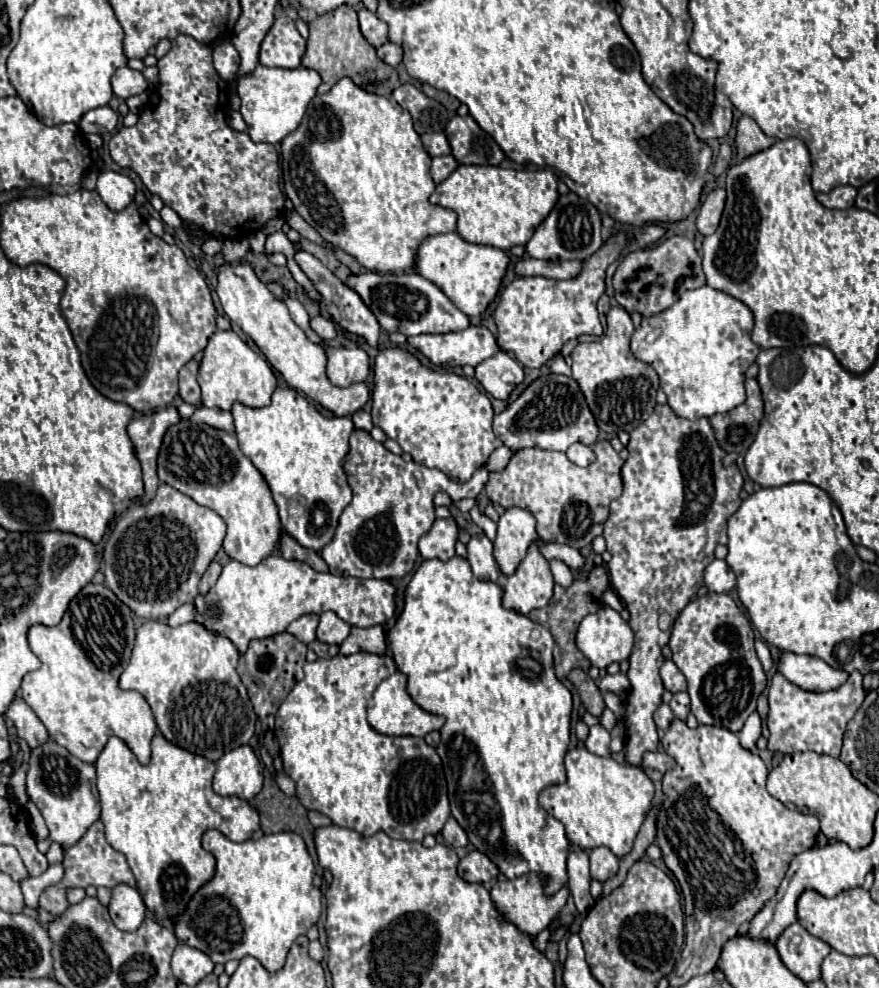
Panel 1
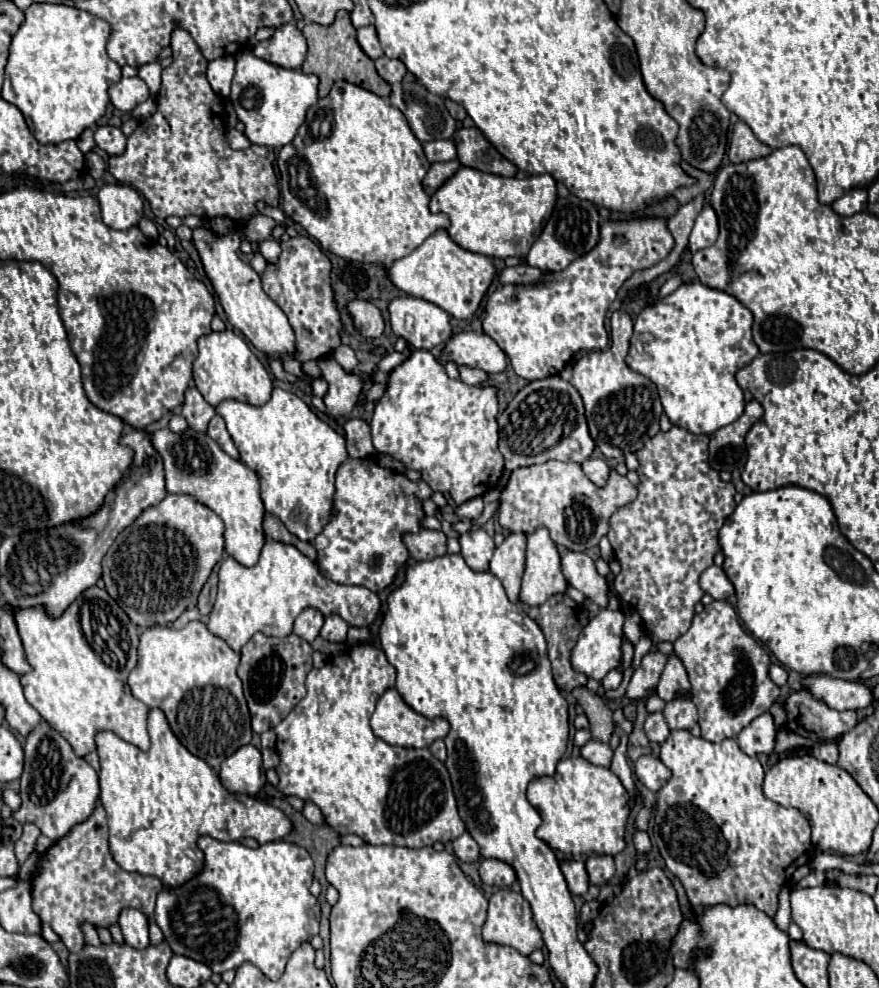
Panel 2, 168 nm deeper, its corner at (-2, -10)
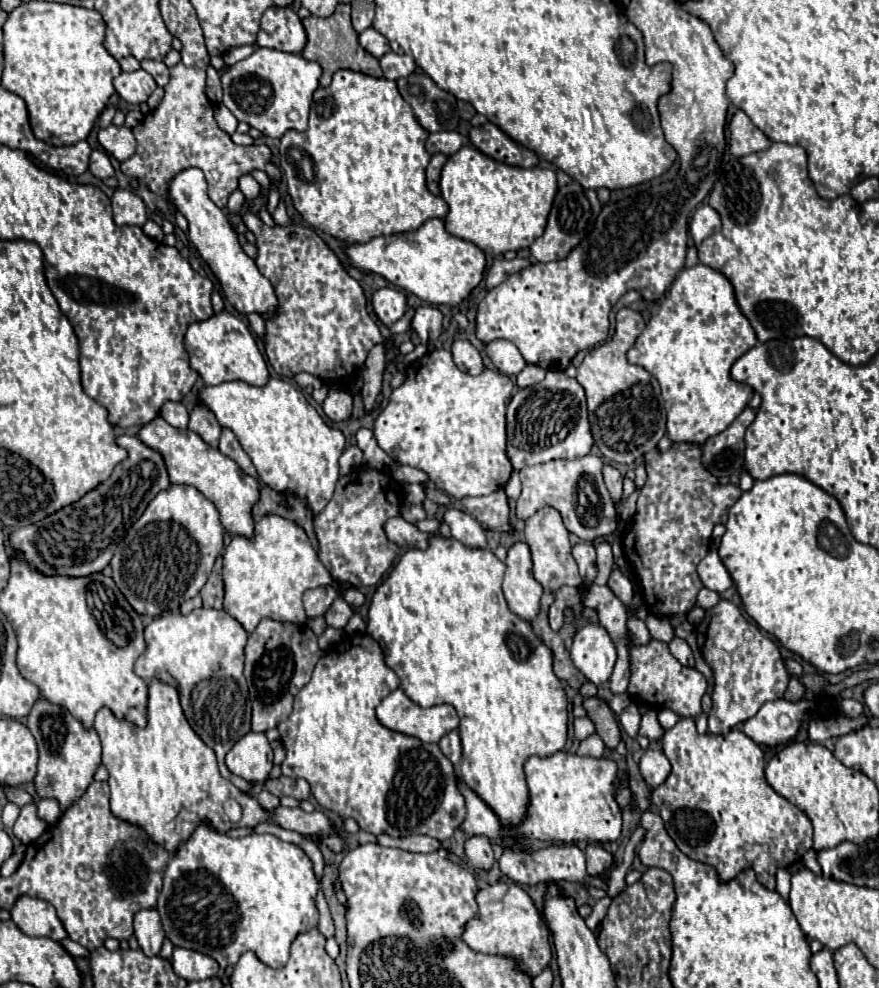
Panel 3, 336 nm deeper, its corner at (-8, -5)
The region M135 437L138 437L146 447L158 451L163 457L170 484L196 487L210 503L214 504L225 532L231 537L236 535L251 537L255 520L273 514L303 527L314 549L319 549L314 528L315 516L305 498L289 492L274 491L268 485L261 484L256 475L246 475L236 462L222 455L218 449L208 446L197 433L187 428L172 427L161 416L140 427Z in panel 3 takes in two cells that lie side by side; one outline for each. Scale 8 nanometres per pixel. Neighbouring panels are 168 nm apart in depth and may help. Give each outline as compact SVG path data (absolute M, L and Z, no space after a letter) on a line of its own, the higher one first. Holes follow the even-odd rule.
M161 416L140 427L135 437L163 457L170 484L196 487L210 503L214 504L225 532L231 537L236 535L251 537L255 522L252 517L252 506L260 498L261 482L256 475L246 475L236 462L222 455L218 449L208 446L197 433L187 428L172 427Z
M260 484L260 498L252 506L253 519L264 518L264 515L280 515L297 526L306 530L314 549L319 549L319 542L315 534L313 511L305 498L289 492L274 491L268 485Z

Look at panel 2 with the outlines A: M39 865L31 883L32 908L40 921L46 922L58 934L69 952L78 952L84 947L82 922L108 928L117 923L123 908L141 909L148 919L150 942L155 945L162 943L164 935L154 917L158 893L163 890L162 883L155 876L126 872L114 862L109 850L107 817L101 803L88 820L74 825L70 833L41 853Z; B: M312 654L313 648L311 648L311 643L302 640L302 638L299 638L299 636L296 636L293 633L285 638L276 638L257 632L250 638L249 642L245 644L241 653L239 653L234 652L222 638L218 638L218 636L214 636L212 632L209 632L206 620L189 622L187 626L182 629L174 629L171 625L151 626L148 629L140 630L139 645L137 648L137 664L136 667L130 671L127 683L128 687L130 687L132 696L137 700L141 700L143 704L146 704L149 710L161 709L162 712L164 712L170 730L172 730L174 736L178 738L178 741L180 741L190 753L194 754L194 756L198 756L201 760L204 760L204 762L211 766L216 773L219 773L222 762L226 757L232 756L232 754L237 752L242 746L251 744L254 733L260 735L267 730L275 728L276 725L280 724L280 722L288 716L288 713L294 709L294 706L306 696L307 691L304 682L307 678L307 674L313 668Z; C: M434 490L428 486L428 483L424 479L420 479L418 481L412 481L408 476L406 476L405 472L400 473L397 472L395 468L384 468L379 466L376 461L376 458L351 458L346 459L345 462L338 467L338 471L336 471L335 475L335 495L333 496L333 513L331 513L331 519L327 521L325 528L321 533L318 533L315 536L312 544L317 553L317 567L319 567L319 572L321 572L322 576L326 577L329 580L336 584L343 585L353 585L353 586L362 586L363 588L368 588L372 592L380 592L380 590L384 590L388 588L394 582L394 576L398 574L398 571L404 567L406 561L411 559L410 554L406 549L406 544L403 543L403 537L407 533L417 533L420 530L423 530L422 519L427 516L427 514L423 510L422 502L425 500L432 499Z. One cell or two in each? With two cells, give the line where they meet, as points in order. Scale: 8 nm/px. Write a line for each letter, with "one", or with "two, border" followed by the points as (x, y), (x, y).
A: one
B: two, border (241, 653), (236, 673), (242, 685), (242, 692), (249, 711), (250, 725), (255, 732)
C: one

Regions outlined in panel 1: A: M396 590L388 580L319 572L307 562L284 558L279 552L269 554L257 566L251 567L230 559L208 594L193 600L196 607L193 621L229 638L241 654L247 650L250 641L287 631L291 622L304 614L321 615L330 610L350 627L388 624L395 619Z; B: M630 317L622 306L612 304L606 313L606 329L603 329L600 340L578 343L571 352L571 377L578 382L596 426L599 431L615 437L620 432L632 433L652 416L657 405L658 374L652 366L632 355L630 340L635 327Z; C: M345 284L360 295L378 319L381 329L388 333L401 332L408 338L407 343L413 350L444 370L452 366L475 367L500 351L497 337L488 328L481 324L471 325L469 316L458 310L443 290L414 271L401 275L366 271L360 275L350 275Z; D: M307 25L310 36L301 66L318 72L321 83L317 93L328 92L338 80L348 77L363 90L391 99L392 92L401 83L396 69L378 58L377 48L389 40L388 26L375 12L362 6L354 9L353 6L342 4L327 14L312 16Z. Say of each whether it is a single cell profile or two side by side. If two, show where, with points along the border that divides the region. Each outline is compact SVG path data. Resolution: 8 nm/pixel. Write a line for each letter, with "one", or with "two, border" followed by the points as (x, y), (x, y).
A: one
B: one
C: two, border (471, 325), (446, 333), (419, 333), (407, 337)
D: two, border (357, 9), (356, 17), (359, 30), (363, 37), (376, 49)

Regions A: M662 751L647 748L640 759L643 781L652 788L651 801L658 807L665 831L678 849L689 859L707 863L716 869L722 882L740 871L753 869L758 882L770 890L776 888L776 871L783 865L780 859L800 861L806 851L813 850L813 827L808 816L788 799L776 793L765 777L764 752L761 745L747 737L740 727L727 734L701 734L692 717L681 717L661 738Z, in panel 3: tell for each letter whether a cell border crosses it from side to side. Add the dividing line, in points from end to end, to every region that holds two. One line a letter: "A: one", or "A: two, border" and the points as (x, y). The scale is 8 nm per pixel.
A: two, border (660, 751), (667, 758), (670, 770), (665, 779), (653, 789)

